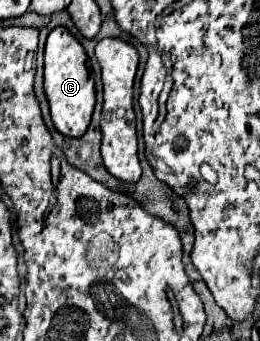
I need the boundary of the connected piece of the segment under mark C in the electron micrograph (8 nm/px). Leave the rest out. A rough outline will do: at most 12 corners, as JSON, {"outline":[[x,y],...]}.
{"outline":[[65,27],[47,37],[43,85],[55,129],[83,137],[95,81]]}

